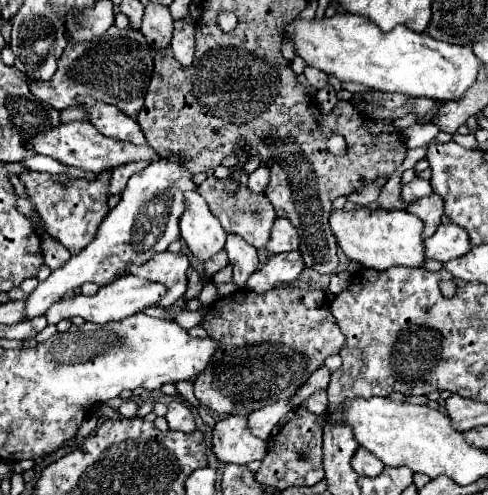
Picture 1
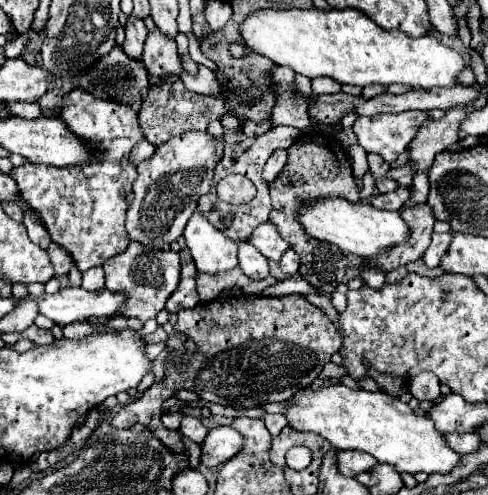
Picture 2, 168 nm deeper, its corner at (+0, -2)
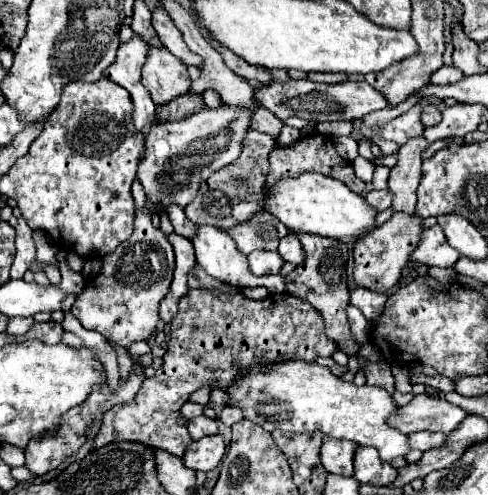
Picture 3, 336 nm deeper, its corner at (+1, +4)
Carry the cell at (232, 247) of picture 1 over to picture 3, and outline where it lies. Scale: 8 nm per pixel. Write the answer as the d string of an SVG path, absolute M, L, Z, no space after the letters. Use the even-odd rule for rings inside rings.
M253 250L249 256L249 268L255 276L265 276L265 274L277 274L283 266L283 260L277 252L267 252L267 250Z

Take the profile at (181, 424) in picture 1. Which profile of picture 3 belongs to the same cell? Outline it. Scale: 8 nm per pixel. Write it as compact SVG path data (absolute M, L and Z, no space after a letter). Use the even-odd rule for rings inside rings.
M197 416L193 420L189 420L187 424L189 428L189 434L193 440L199 440L203 436L211 436L211 434L217 434L217 422L213 418L207 418L207 416Z

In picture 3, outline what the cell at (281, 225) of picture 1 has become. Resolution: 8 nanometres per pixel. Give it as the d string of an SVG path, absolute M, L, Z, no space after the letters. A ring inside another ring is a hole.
M261 210L255 214L255 218L249 218L249 222L227 230L227 234L235 240L243 254L249 254L253 250L277 250L279 240L287 236L289 230L273 214Z

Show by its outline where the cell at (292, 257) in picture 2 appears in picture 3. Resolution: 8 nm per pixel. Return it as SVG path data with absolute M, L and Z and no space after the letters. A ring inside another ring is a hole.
M287 234L287 236L281 240L277 252L279 252L279 256L281 256L285 262L291 262L293 266L299 266L299 264L303 262L303 258L305 258L303 248L301 248L301 244L299 244L299 240L297 240L297 234Z

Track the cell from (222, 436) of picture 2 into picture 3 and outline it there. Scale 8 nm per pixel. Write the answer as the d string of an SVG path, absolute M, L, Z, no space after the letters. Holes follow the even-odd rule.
M213 434L197 442L191 442L183 456L183 464L191 470L209 472L221 462L223 454L225 454L225 440L221 434Z

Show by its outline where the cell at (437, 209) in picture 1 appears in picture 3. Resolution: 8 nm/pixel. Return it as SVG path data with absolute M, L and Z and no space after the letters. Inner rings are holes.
M395 212L377 230L369 232L365 238L359 238L355 244L355 268L353 268L357 286L363 286L373 292L387 292L401 278L401 270L407 266L413 250L417 248L423 230L425 230L423 218L419 214Z

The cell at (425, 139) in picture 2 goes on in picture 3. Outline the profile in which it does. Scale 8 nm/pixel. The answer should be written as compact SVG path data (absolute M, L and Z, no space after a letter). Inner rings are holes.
M409 138L397 150L397 166L391 168L389 190L393 190L393 208L405 210L407 214L415 212L417 204L417 186L421 182L421 162L423 152L429 148L425 138Z

